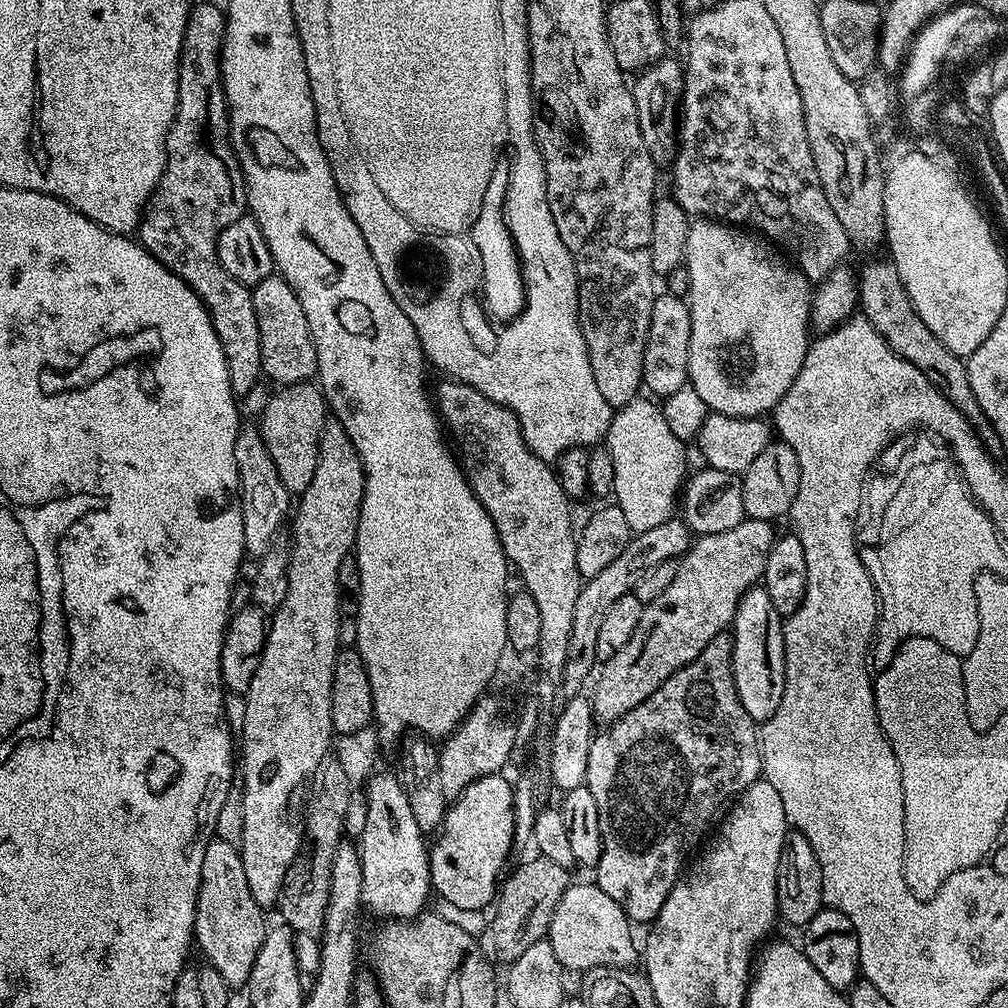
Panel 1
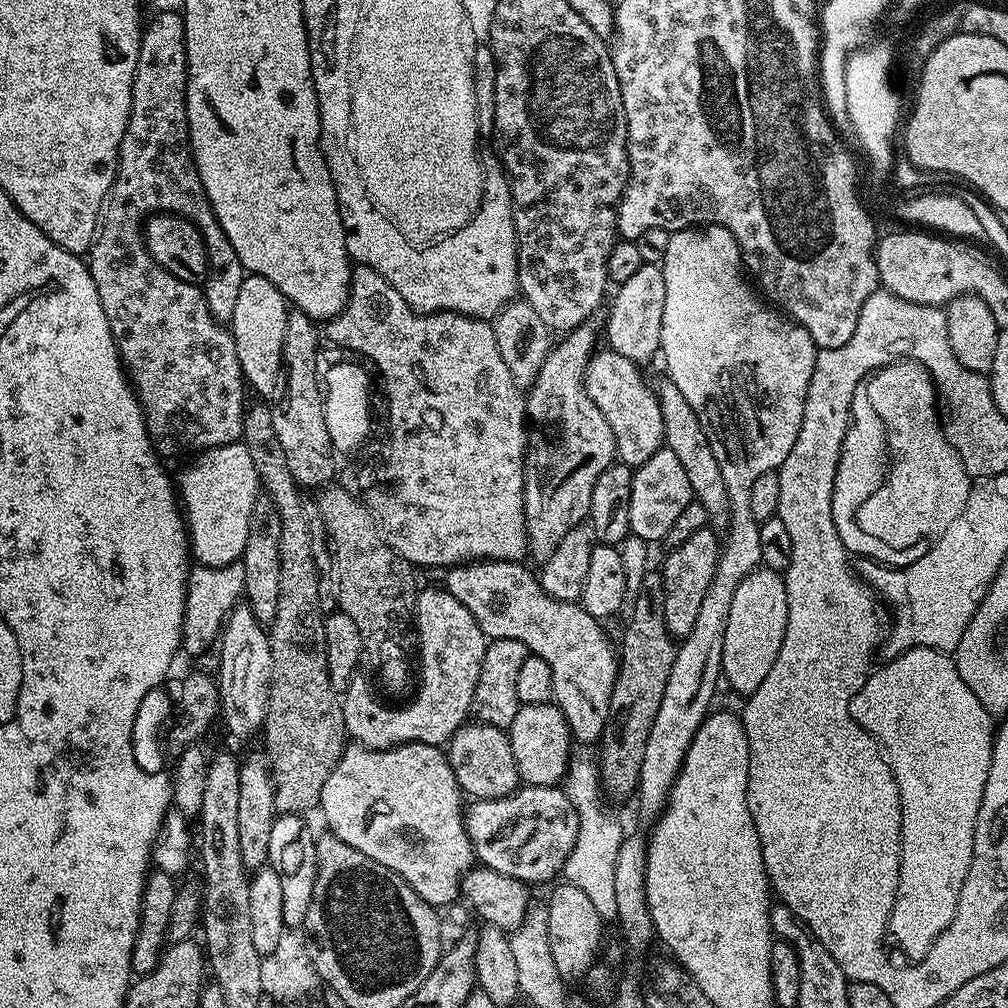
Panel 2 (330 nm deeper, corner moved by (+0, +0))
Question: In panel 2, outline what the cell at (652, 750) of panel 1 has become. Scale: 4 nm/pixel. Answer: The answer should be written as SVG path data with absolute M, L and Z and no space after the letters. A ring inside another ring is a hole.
M474 560L447 569L443 573L442 584L450 594L454 594L454 598L458 598L458 602L462 602L462 606L466 606L466 610L470 610L470 614L474 614L474 622L478 622L485 637L492 640L514 638L522 642L531 655L545 660L546 666L550 666L550 674L554 674L552 700L562 710L568 728L572 731L573 741L580 743L581 740L584 744L595 745L604 733L610 694L614 690L618 667L617 649L613 641L612 644L608 641L604 633L605 625L601 621L595 620L579 603L571 604L550 598L550 594L542 590L537 573L524 566L515 560Z

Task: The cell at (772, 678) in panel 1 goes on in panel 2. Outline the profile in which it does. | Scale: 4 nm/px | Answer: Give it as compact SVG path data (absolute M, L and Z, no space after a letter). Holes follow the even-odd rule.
M661 378L660 381L655 381L654 391L658 398L658 406L662 406L665 445L670 450L674 450L678 462L682 465L682 470L686 470L686 479L692 487L695 503L706 510L713 529L727 529L726 482L722 482L722 469L718 466L718 458L714 458L714 450L710 450L710 441L706 438L706 430L702 430L702 422L698 422L698 414L694 414L690 402L686 402L682 390L678 390L678 386L674 386L672 380Z

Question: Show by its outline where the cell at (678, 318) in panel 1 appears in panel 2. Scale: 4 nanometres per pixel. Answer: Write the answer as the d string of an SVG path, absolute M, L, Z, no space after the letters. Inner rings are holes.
M643 263L625 281L618 284L616 297L608 310L608 344L613 352L630 358L637 366L644 366L647 360L657 359L662 342L662 309L666 307L666 278L659 263Z

